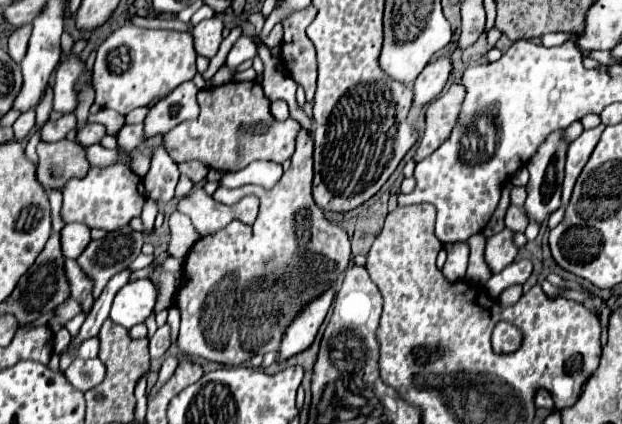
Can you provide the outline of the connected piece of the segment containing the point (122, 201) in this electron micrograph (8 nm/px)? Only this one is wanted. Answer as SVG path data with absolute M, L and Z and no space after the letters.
M111 164L105 168L89 168L87 176L71 178L63 186L63 208L61 220L81 222L89 228L101 228L107 232L127 226L131 218L141 216L141 210L147 202L143 180L125 164Z

